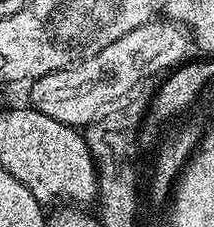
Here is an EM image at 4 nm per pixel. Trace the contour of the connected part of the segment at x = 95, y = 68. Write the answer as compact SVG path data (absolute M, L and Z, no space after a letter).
M154 18L131 30L131 34L123 34L119 42L111 42L111 46L106 46L91 58L81 60L76 66L43 74L32 81L28 85L28 103L35 110L47 114L47 118L55 118L55 122L81 130L92 123L93 112L97 112L101 104L117 100L117 96L121 96L121 92L125 92L133 80L145 80L145 76L149 76L149 72L157 72L157 68L172 70L186 63L194 55L192 52L195 52L195 41L184 24L174 24L168 18Z

